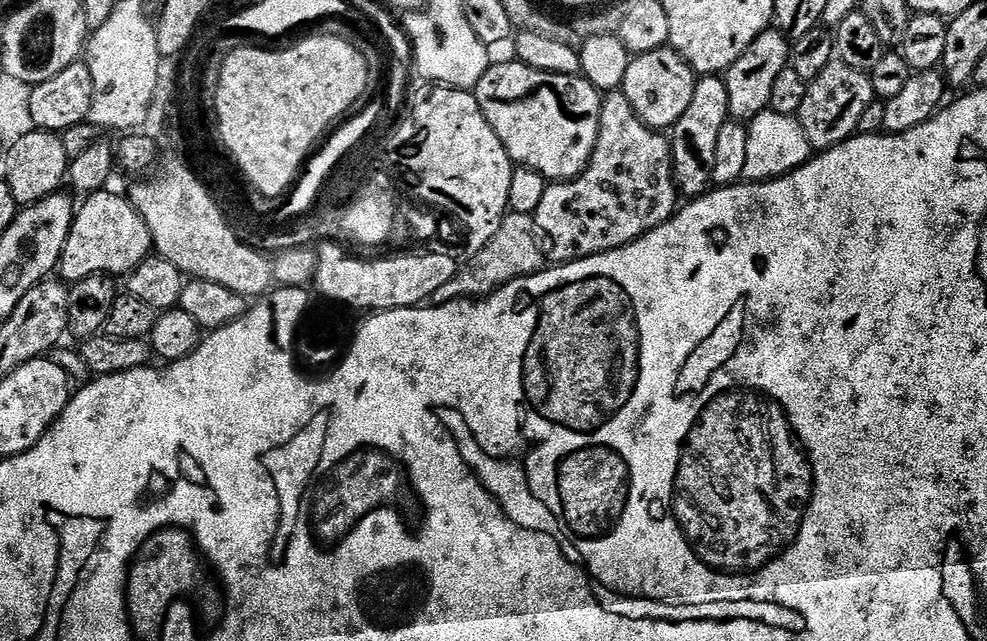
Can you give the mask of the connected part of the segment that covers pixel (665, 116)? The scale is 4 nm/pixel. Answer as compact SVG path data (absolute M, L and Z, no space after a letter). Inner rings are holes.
M671 47L656 48L652 52L641 52L629 59L622 95L635 119L651 130L668 130L678 122L697 94L697 77ZM665 128L665 129L664 129Z

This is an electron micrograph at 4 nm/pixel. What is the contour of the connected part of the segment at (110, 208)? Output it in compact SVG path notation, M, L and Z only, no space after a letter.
M108 191L91 193L85 199L88 201L75 209L75 220L60 256L58 276L61 281L75 282L87 276L120 278L149 259L153 247L144 220L125 197L123 200Z

